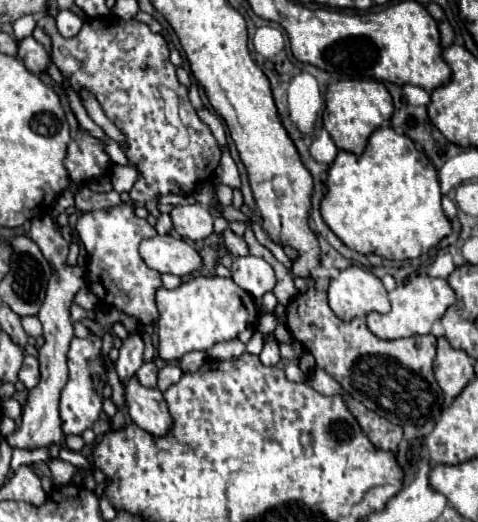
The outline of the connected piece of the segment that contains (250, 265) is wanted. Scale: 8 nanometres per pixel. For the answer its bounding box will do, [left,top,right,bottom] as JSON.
[232,256,276,298]

